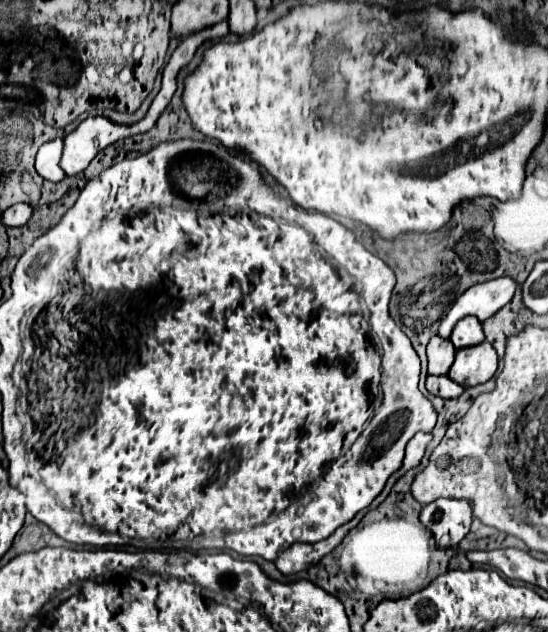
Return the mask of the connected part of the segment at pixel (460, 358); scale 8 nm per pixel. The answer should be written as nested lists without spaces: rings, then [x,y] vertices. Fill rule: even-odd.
[[[482,342],[476,346],[460,348],[456,352],[454,364],[448,370],[448,376],[456,384],[470,388],[488,382],[494,376],[496,368],[498,368],[496,350],[488,342]]]

